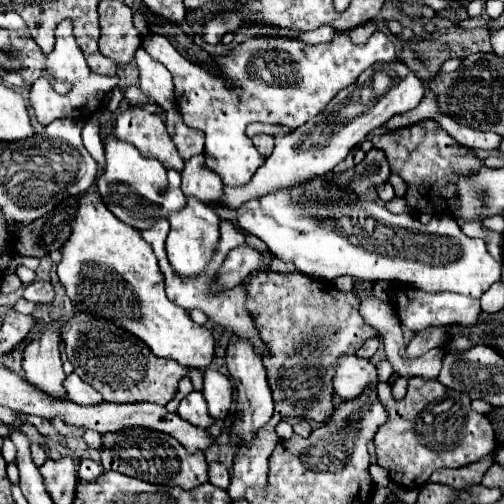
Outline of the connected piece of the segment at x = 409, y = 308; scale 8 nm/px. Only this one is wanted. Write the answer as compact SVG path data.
M400 287L396 291L396 301L392 301L392 303L396 307L400 323L406 325L414 333L420 333L428 327L452 327L452 325L472 327L472 325L476 325L480 313L482 313L478 299L458 295L458 293L450 293L450 291L426 293L426 291L420 291L416 287Z

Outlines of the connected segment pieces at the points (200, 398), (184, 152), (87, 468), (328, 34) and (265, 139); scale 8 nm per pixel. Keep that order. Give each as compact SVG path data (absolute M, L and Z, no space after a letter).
M192 391L188 393L180 405L178 405L178 415L182 419L186 419L188 423L196 425L196 427L210 427L212 425L212 417L208 415L208 409L206 409L206 401L204 401L204 395L200 391Z
M176 105L166 111L166 125L168 125L168 135L172 137L178 153L182 155L184 161L188 161L190 157L200 155L204 151L204 133L188 127Z
M82 459L80 467L78 467L78 479L82 483L92 483L96 481L100 475L104 473L104 469L100 467L100 463L92 461L92 459Z
M326 25L326 27L318 27L318 29L314 29L314 31L308 31L308 33L302 33L300 35L300 39L302 41L306 41L306 43L310 43L310 45L316 45L316 43L324 43L324 41L330 41L332 37L334 37L334 27L330 27L330 25Z
M258 133L258 135L252 137L252 141L254 141L254 147L258 149L258 153L260 153L262 157L268 157L268 155L272 153L272 149L274 149L274 137L272 137L272 135Z

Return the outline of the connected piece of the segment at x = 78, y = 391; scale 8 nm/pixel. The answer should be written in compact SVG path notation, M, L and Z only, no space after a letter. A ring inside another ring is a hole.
M76 373L66 377L64 387L68 391L68 399L80 407L88 407L88 405L96 405L96 403L104 401L102 395L94 387L90 387L88 383L84 383Z

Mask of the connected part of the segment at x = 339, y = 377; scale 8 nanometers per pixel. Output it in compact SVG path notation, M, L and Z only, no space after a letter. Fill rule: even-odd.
M340 355L332 377L334 393L340 399L352 399L372 383L376 383L376 367L368 359L358 355Z

